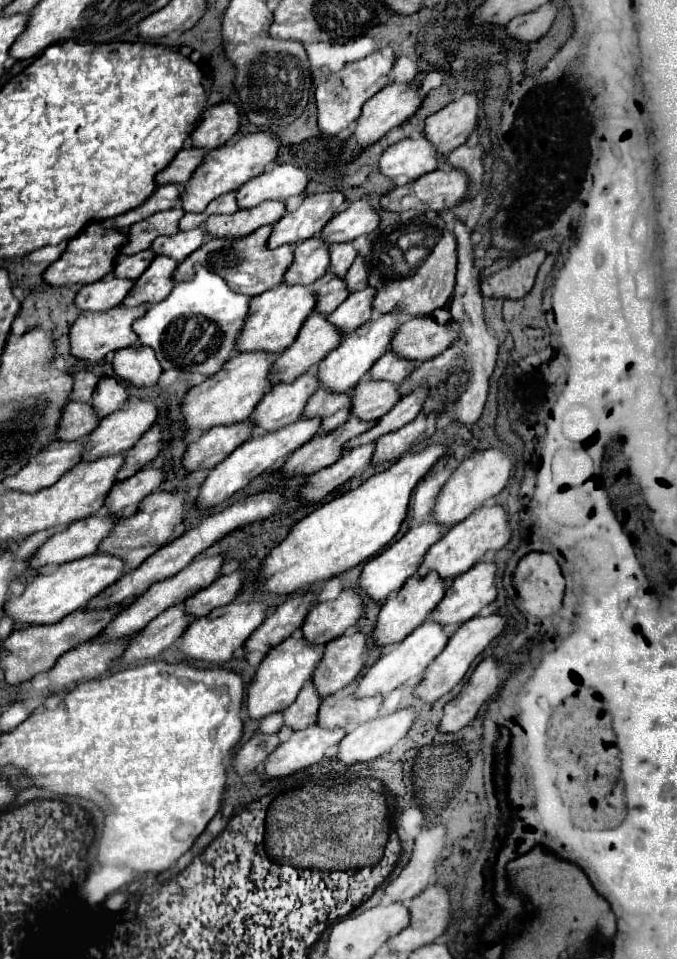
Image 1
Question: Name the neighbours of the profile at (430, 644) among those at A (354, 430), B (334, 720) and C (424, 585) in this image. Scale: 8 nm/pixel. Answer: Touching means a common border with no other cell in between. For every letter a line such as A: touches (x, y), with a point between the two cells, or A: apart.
A: apart
B: touches (364, 697)
C: touches (413, 629)

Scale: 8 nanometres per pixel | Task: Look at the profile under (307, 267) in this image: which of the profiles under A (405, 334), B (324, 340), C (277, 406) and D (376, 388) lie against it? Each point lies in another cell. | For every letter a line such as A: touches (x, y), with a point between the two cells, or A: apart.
A: apart
B: apart
C: apart
D: apart

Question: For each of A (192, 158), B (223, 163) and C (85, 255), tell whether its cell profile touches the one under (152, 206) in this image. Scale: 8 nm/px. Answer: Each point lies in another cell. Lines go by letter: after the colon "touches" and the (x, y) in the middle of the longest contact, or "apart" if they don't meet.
A: touches (170, 183)
B: touches (180, 196)
C: touches (119, 229)

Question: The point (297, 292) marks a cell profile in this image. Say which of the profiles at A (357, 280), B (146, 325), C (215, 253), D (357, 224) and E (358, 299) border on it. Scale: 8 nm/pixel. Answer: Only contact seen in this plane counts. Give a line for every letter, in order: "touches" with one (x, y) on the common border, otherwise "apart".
A: apart
B: touches (242, 326)
C: touches (266, 290)
D: apart
E: apart

